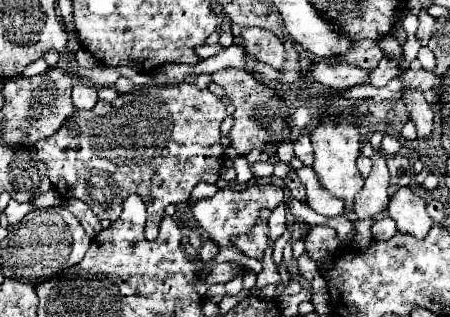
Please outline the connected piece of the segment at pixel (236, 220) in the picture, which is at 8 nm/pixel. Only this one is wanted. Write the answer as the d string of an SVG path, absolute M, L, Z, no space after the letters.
M250 186L244 192L232 192L230 188L220 188L212 198L200 198L188 200L188 206L192 210L192 218L198 222L200 228L204 228L218 246L232 246L230 238L236 234L246 234L258 218L258 212L262 208L276 208L282 204L282 188L278 186Z

